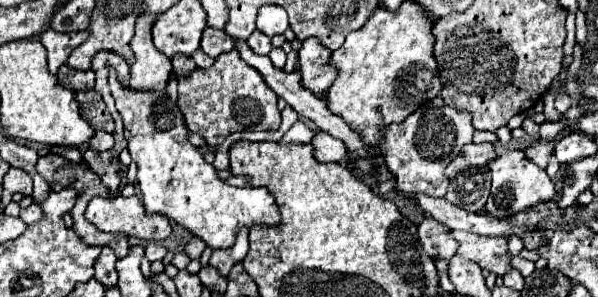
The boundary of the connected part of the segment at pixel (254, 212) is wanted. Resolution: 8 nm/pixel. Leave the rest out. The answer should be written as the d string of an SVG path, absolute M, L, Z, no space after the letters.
M110 67L108 83L124 121L130 157L138 165L138 187L148 215L160 213L174 219L190 229L192 235L204 239L212 249L232 247L240 227L252 227L256 223L278 225L280 213L270 191L266 191L266 187L232 187L220 179L216 169L204 161L200 149L188 141L190 133L182 111L166 93L158 95L158 91L134 91L124 87L114 67Z

